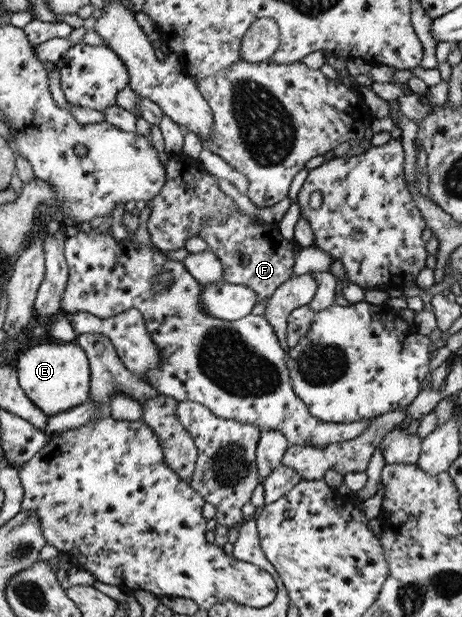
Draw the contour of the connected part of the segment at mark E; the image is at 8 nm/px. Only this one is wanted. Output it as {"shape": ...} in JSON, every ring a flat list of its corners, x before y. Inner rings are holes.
{"shape":[[47,339,34,342,19,356,16,369,20,388,36,408,47,416,57,415,70,408,82,405,90,391,90,366,82,348,75,342,62,342]]}

